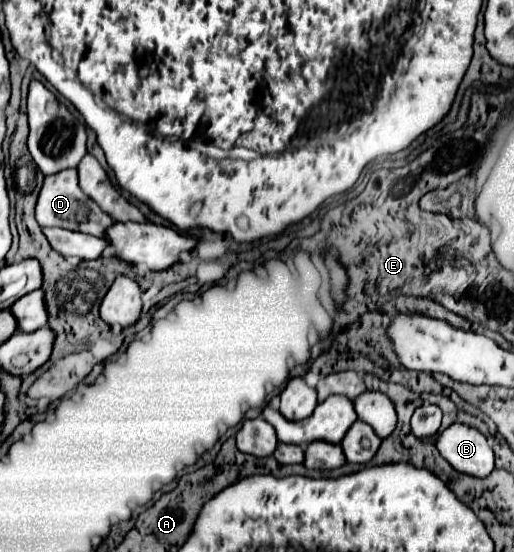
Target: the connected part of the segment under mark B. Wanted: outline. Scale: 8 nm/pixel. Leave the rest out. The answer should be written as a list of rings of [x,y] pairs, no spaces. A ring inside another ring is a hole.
[[[453,422],[447,426],[439,434],[435,446],[455,470],[465,474],[485,478],[495,468],[495,454],[487,438],[467,424]]]

